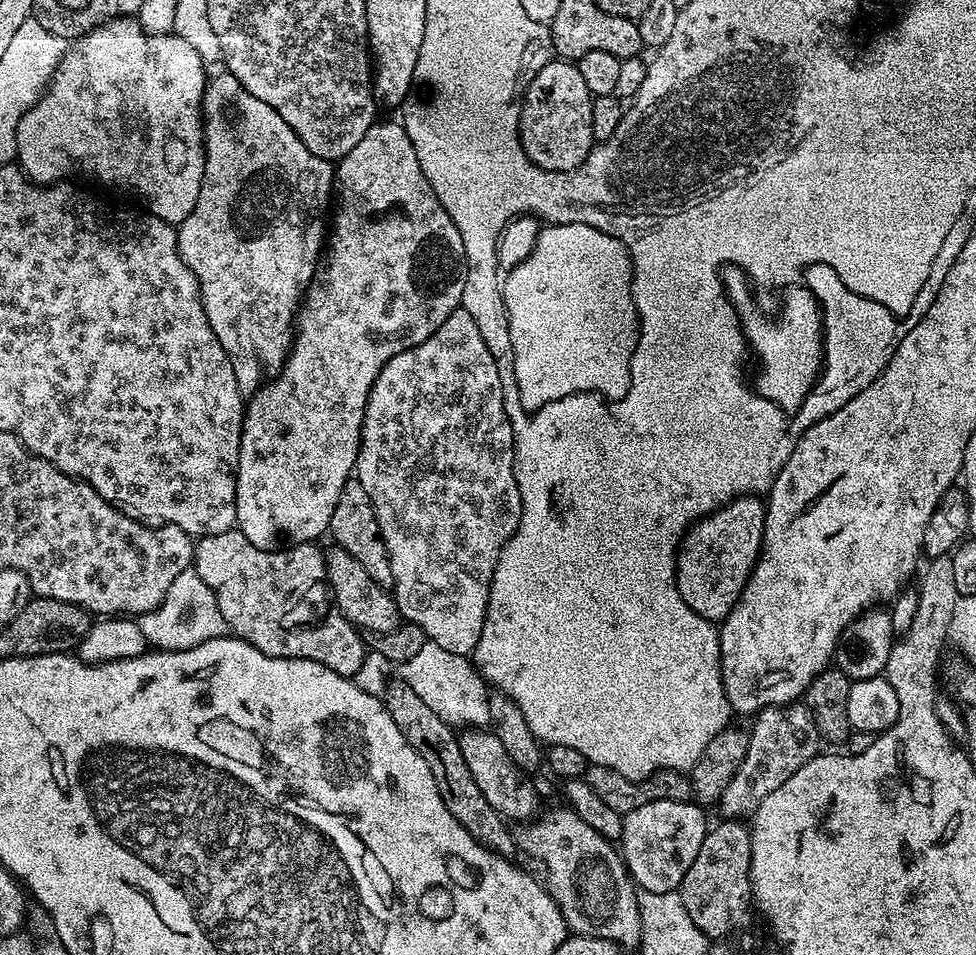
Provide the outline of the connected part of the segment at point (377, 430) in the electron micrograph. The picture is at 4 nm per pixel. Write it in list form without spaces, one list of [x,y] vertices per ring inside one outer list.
[[[458,307],[426,342],[406,350],[402,354],[394,354],[386,366],[374,378],[374,386],[366,402],[366,414],[360,427],[360,449],[356,459],[355,479],[359,480],[362,490],[370,497],[374,506],[374,514],[378,518],[380,533],[390,558],[390,570],[394,570],[394,595],[401,617],[412,624],[417,624],[425,632],[427,639],[452,654],[467,657],[475,653],[478,638],[482,638],[482,626],[486,622],[486,610],[490,598],[490,582],[494,578],[494,566],[510,538],[518,530],[518,522],[522,518],[522,498],[518,494],[518,482],[514,482],[514,450],[512,449],[512,427],[504,409],[502,398],[502,378],[498,378],[498,366],[494,362],[494,354],[486,347],[482,333],[466,314],[466,310]]]

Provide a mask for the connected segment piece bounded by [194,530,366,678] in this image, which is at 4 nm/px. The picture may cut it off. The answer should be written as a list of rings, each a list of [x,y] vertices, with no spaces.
[[[233,530],[226,534],[199,537],[194,544],[194,567],[202,582],[206,582],[210,590],[214,590],[214,598],[218,598],[218,610],[222,610],[222,618],[226,618],[229,629],[239,639],[262,650],[262,654],[267,656],[318,662],[340,676],[352,678],[366,659],[365,637],[345,616],[328,616],[330,589],[326,578],[326,562],[324,552],[316,547],[315,543],[310,543],[293,544],[279,550],[259,548],[239,530]]]

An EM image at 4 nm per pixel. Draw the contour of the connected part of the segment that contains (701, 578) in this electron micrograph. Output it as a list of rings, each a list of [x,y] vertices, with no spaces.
[[[759,495],[738,496],[689,527],[682,547],[676,554],[676,589],[678,594],[682,594],[682,602],[686,602],[694,614],[713,622],[723,622],[740,601],[746,582],[760,558],[760,547],[764,541],[765,507],[765,501]]]

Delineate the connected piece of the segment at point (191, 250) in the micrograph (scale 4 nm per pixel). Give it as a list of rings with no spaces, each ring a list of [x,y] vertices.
[[[220,70],[213,80],[211,77],[205,83],[202,127],[202,190],[198,190],[198,202],[190,210],[190,218],[178,225],[176,241],[184,265],[200,283],[204,313],[234,366],[234,378],[241,393],[251,394],[275,376],[288,359],[296,314],[326,244],[326,225],[330,220],[328,199],[334,196],[334,168],[329,161],[310,154],[298,134],[282,122],[282,114],[274,106],[266,106],[266,102],[254,98],[227,70]]]

